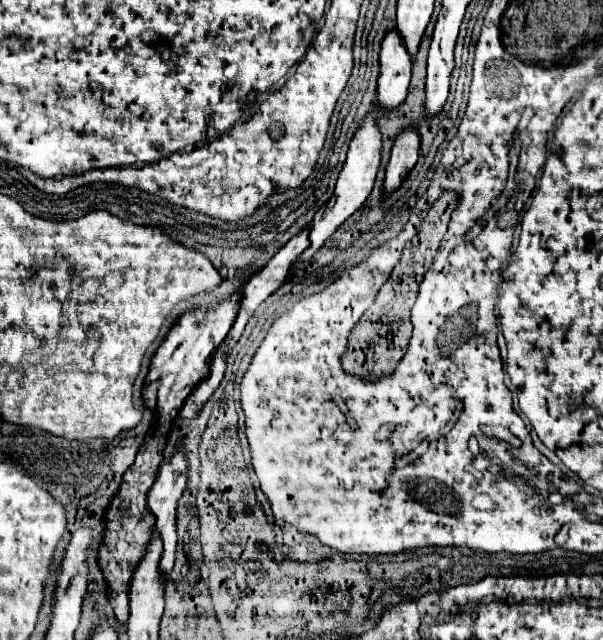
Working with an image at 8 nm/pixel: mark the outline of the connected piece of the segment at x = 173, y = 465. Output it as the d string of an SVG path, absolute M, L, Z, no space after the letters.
M180 451L164 465L160 465L158 477L148 491L148 507L150 513L156 517L156 531L164 541L164 553L160 559L162 575L168 575L174 565L176 553L176 505L186 489L186 461Z

